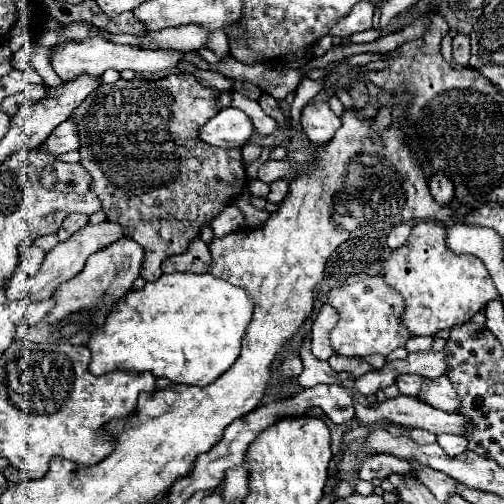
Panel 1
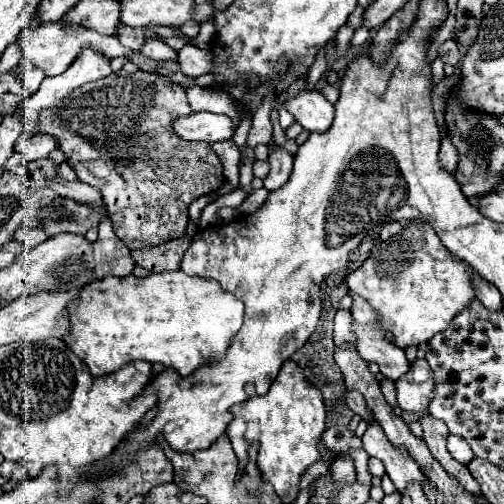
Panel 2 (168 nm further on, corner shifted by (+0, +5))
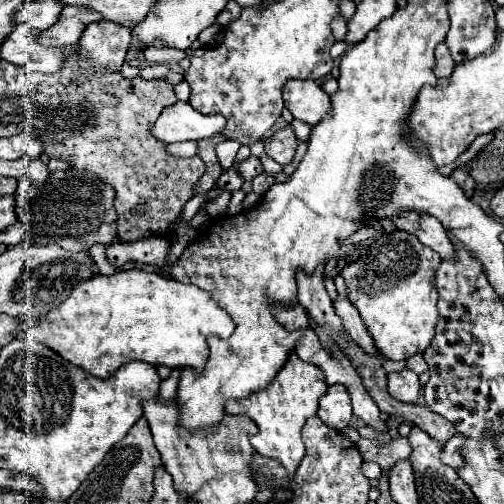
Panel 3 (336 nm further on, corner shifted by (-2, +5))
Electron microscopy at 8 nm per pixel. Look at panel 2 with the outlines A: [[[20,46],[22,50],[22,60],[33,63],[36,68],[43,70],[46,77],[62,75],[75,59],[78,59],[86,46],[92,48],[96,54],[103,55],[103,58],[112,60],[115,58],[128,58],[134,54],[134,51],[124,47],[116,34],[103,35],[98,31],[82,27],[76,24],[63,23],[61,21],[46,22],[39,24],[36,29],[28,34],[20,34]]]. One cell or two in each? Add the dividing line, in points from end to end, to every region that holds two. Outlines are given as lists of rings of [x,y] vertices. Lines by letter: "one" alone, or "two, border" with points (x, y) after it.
A: one

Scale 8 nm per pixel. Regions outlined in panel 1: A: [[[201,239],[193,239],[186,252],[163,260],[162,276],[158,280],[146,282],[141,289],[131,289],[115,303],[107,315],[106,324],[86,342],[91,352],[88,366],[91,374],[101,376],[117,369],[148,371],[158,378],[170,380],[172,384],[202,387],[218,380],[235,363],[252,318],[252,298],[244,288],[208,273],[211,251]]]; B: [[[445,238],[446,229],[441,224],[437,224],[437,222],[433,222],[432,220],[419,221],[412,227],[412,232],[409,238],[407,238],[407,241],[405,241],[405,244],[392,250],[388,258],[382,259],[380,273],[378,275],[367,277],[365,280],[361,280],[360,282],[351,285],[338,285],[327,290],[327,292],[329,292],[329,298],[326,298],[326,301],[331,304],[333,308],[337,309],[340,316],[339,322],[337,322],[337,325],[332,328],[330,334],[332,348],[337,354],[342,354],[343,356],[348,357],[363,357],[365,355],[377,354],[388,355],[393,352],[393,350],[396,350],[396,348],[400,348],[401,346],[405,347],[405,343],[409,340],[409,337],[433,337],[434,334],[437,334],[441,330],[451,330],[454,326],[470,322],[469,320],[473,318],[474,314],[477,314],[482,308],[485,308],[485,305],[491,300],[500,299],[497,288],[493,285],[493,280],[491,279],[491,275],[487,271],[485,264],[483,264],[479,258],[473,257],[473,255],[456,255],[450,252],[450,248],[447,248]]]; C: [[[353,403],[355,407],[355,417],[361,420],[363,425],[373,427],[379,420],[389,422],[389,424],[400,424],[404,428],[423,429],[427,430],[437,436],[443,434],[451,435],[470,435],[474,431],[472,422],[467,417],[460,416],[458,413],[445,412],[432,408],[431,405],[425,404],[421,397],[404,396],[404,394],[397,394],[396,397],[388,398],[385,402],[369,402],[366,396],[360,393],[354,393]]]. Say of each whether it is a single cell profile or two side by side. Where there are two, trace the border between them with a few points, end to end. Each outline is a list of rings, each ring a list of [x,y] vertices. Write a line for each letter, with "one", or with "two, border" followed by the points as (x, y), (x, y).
A: two, border (162, 273), (184, 271), (207, 273)
B: two, border (379, 274), (402, 298), (403, 309), (399, 319), (410, 336)
C: one

